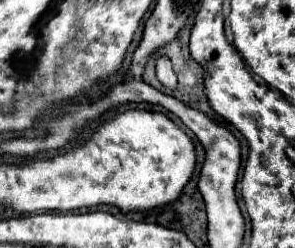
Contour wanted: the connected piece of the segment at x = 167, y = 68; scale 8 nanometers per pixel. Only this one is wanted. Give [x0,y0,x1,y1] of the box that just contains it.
[157,58,177,90]

